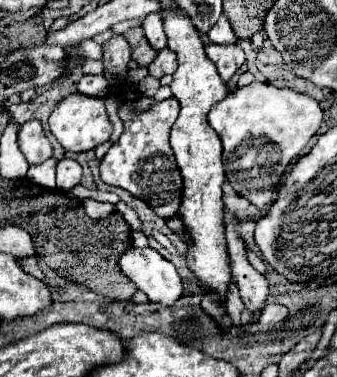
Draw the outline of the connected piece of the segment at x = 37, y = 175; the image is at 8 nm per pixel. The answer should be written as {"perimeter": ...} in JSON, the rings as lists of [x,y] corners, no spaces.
{"perimeter":[[[48,158],[48,160],[42,162],[42,164],[30,166],[30,170],[28,170],[28,180],[32,180],[34,184],[38,184],[38,186],[42,186],[42,188],[54,190],[54,188],[56,188],[56,182],[54,182],[56,164],[58,164],[56,158]]]}

